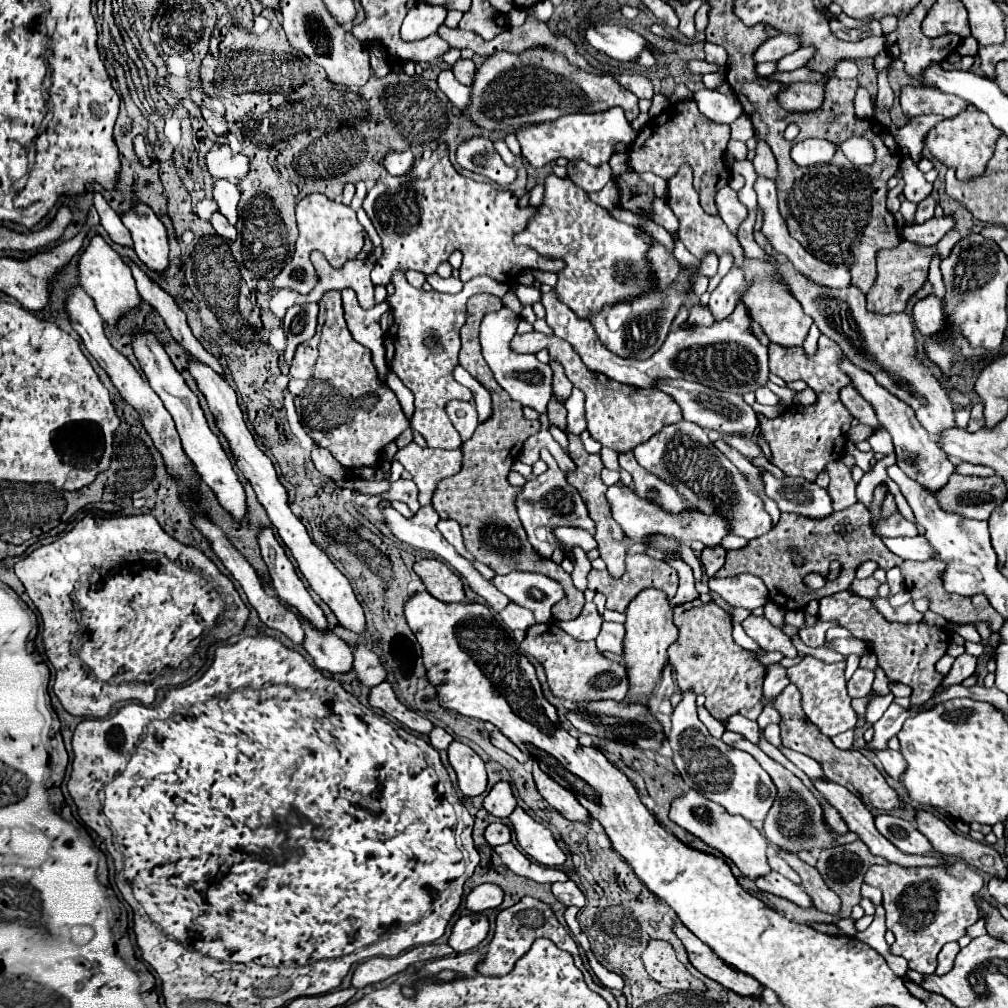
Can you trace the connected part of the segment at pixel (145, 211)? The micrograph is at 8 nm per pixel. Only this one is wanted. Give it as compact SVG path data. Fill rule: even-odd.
M135 203L129 211L121 213L123 225L133 237L133 247L139 259L153 271L163 271L169 263L167 233L163 223L145 203Z

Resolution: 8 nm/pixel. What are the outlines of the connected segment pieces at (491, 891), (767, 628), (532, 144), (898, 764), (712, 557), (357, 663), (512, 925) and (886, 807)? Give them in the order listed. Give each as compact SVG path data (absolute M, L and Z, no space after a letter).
M485 883L475 887L469 895L467 895L467 911L469 913L483 913L487 909L495 909L499 907L503 901L503 891L501 887L493 885L493 883Z
M749 615L741 625L743 625L745 633L747 633L763 651L767 651L767 653L779 651L779 653L783 653L783 655L789 657L789 659L795 659L795 657L797 657L797 649L795 649L795 645L791 643L791 639L789 639L779 627L775 627L773 623L769 623L765 617Z
M611 107L601 113L573 113L555 119L553 123L533 123L529 127L515 129L517 141L521 145L521 155L533 165L543 167L557 157L565 157L569 161L587 161L589 165L607 163L613 155L615 147L623 143L625 147L637 139L639 131L633 131L633 125L625 119L621 107Z
M875 749L873 753L879 757L879 761L881 761L881 765L883 765L887 775L891 775L893 779L901 779L901 775L905 771L905 761L903 761L899 751L893 751L893 749Z
M721 547L703 549L701 551L701 563L703 563L705 575L713 577L719 571L719 567L725 563L725 549L721 549Z
M361 643L353 647L353 669L357 673L357 679L367 687L385 681L387 677L383 665L379 663L379 657L367 645Z
M523 897L519 903L515 903L513 907L501 911L497 915L497 919L495 919L495 935L493 935L489 947L487 947L487 953L485 953L483 961L477 965L477 973L479 975L485 975L485 977L501 977L501 975L507 975L513 969L513 963L517 963L517 959L521 959L521 955L525 955L529 951L529 947L535 943L535 939L539 939L539 937L551 939L557 947L569 951L573 955L573 959L575 959L577 969L583 973L585 983L591 987L591 991L595 991L597 995L603 995L609 1001L609 1005L611 1005L611 1001L613 1001L611 991L605 989L603 985L597 985L597 981L593 979L593 975L589 973L589 969L583 965L583 959L579 955L579 947L573 941L573 937L569 935L569 931L557 921L553 909L547 903L543 903L539 899L533 899L533 897Z
M787 685L785 691L775 699L775 707L781 713L781 741L785 747L799 751L803 755L809 755L821 763L821 769L825 771L825 777L833 783L843 785L849 789L853 795L857 795L867 807L875 807L879 811L893 811L893 809L903 809L903 803L899 801L897 793L887 785L885 777L879 773L879 769L861 753L855 749L841 751L833 745L829 737L825 737L809 719L805 719L801 711L801 693L797 691L795 685Z

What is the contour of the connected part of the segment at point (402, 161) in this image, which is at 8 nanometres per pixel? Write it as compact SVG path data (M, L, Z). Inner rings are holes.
M403 151L403 153L389 153L385 157L385 169L393 175L393 177L401 177L407 175L413 169L415 163L415 155L411 151Z

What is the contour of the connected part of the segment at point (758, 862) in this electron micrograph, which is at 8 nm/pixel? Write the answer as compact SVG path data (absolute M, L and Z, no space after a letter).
M689 791L687 795L683 795L683 797L679 797L679 799L673 801L669 819L675 821L679 827L687 829L691 835L699 837L711 849L719 851L723 857L731 859L741 869L741 873L745 877L749 877L751 881L757 881L759 877L769 875L771 869L767 865L767 855L765 855L765 851L769 847L769 841L745 817L731 815L721 805L705 799L703 795L695 793L695 791Z

